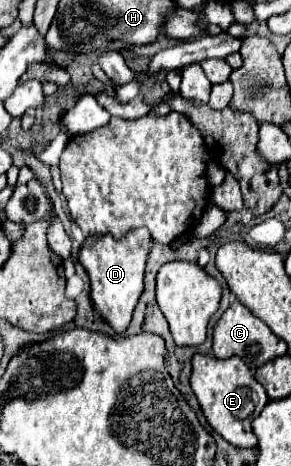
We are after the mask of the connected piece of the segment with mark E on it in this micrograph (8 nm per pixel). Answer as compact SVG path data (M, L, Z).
M195 354L193 356L193 374L191 388L199 400L199 406L209 422L209 426L221 434L229 444L237 448L255 448L257 436L251 430L251 422L259 416L263 406L269 402L265 388L255 380L253 372L245 366L241 358L219 360L215 356Z

